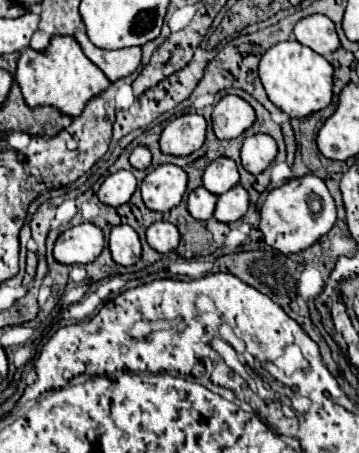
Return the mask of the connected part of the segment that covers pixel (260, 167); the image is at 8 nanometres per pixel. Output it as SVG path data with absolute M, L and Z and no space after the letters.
M253 134L243 140L241 164L247 172L259 174L269 166L269 162L275 158L275 154L277 154L277 144L271 136Z

